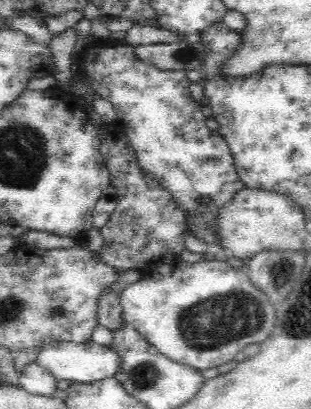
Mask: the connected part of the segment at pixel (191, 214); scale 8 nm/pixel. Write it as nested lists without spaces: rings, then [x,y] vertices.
[[[113,43],[96,52],[93,61],[84,63],[84,71],[93,85],[95,93],[110,101],[116,111],[116,121],[125,127],[126,137],[137,153],[137,162],[142,173],[155,179],[165,189],[186,214],[188,235],[200,239],[208,245],[220,245],[220,209],[230,205],[234,197],[245,188],[244,182],[236,171],[228,142],[219,134],[219,130],[210,130],[204,124],[205,117],[198,110],[196,100],[190,95],[190,81],[182,71],[162,71],[144,65],[135,59],[129,44]]]

